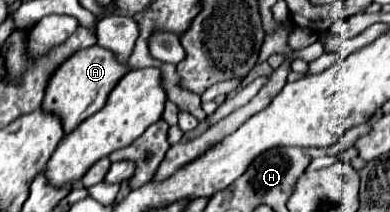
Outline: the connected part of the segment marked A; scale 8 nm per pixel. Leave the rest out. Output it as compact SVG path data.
M99 45L79 49L71 57L67 57L47 79L45 95L41 109L49 115L55 115L61 119L65 135L71 133L81 121L97 113L105 101L111 89L117 85L117 81L127 73L127 65L115 61L115 55L109 49L103 49Z

